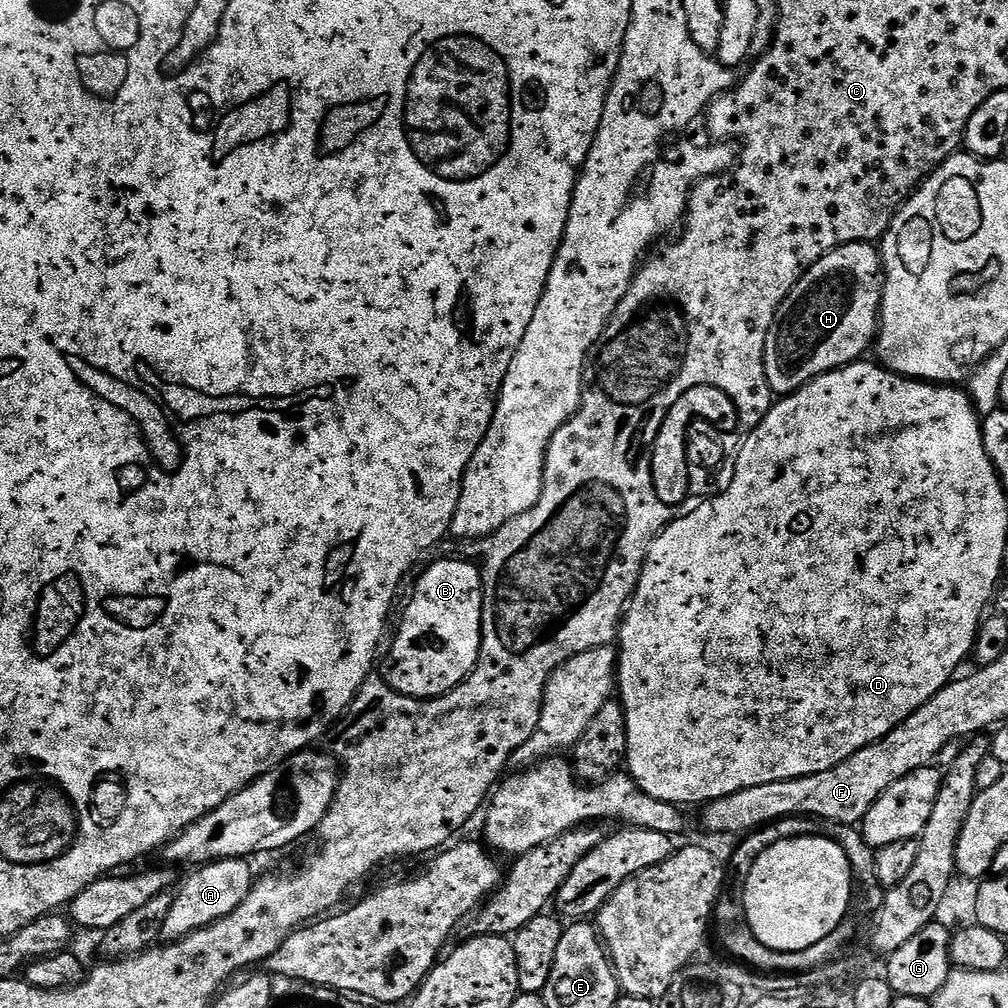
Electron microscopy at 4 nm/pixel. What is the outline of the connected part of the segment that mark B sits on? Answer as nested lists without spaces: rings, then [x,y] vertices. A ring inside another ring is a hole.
[[[438,560],[419,578],[412,596],[402,614],[396,638],[384,660],[384,683],[400,696],[429,700],[444,696],[463,684],[476,668],[481,650],[481,616],[484,609],[484,591],[479,567],[470,560]]]

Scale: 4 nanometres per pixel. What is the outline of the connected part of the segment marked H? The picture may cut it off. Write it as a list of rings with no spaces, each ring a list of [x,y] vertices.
[[[868,242],[836,248],[826,253],[809,272],[805,272],[788,297],[780,303],[770,326],[770,334],[766,334],[764,369],[766,382],[772,387],[773,393],[783,398],[835,368],[857,363],[863,357],[860,355],[873,347],[878,331],[881,291],[882,261],[879,251]]]

